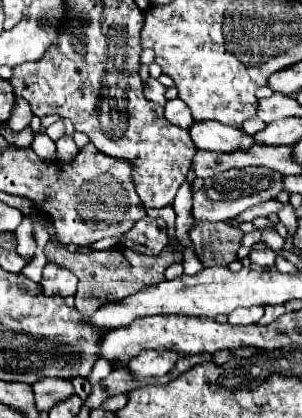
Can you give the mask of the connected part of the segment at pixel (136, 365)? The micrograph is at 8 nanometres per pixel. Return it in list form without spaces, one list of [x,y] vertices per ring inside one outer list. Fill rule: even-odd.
[[[146,350],[134,356],[130,362],[126,362],[126,368],[130,374],[138,378],[148,378],[148,376],[164,376],[168,374],[176,360],[180,356],[174,356],[174,352],[158,352],[158,350]]]

